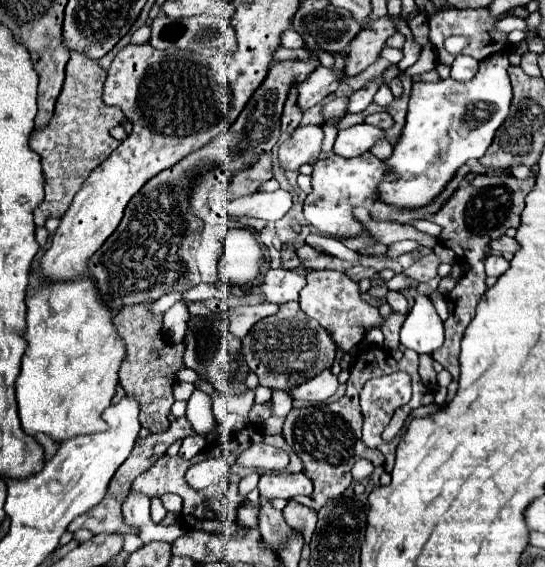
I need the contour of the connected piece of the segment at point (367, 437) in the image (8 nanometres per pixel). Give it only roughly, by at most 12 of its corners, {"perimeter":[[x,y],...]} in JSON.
{"perimeter":[[410,376],[364,384],[360,410],[366,446],[382,450],[392,472],[400,434],[382,440],[392,414],[412,398]]}

